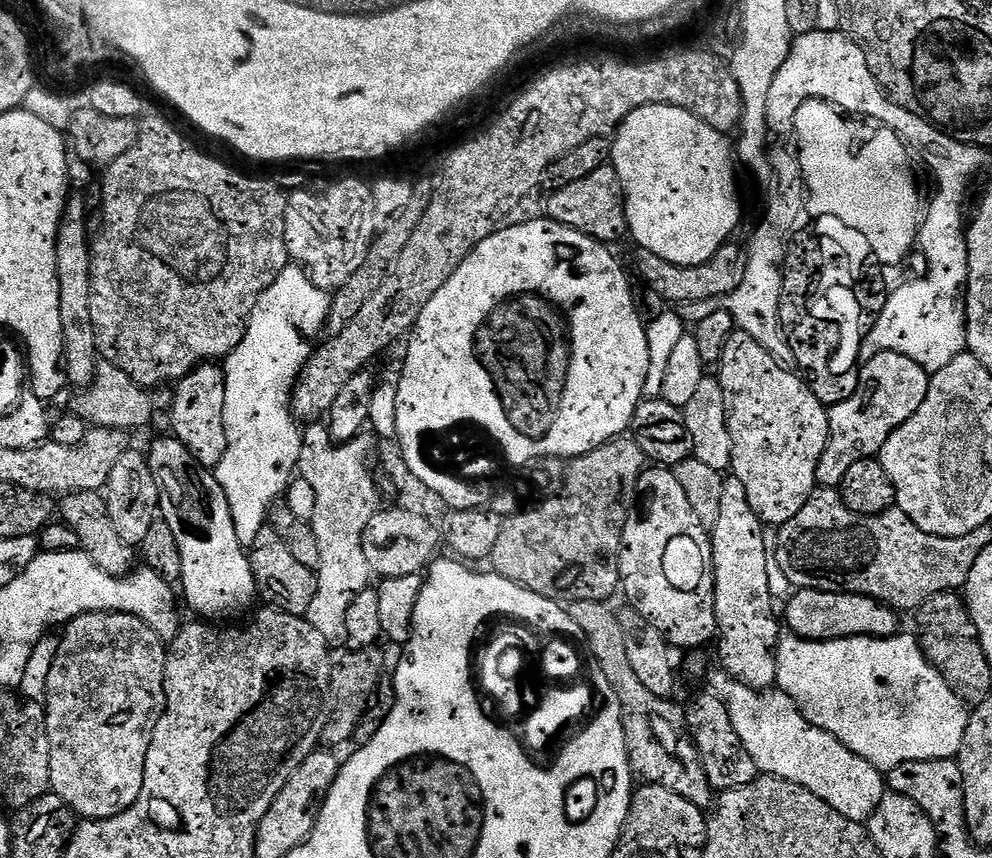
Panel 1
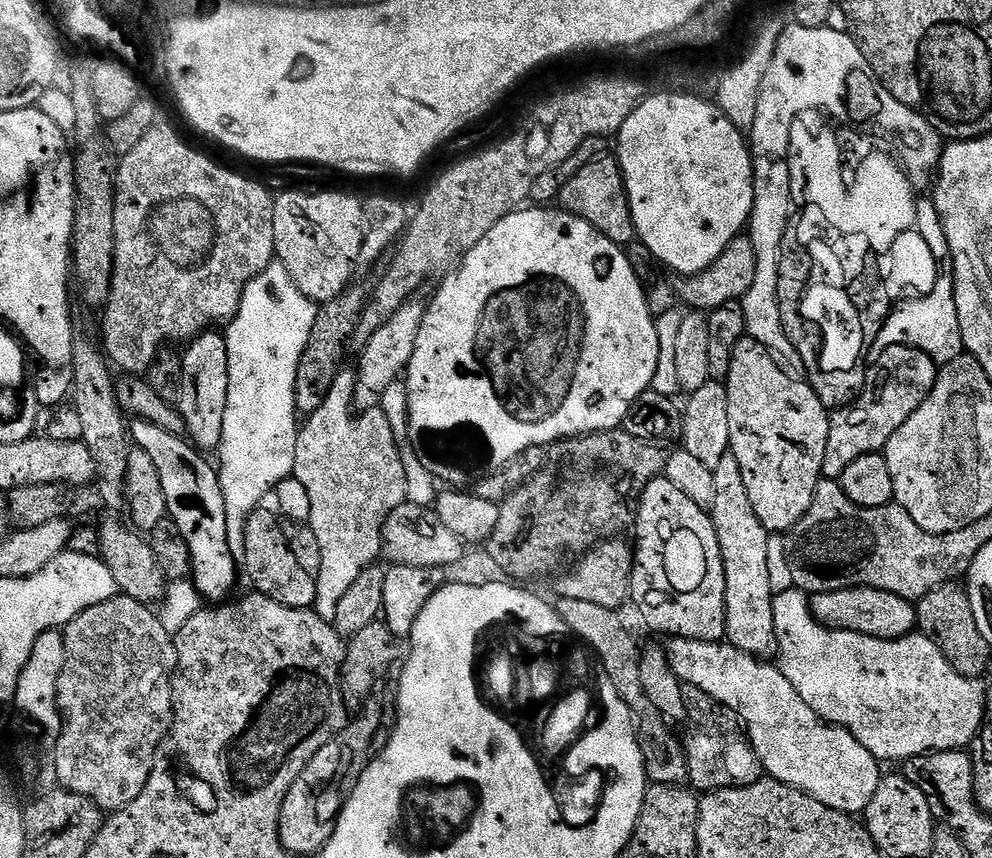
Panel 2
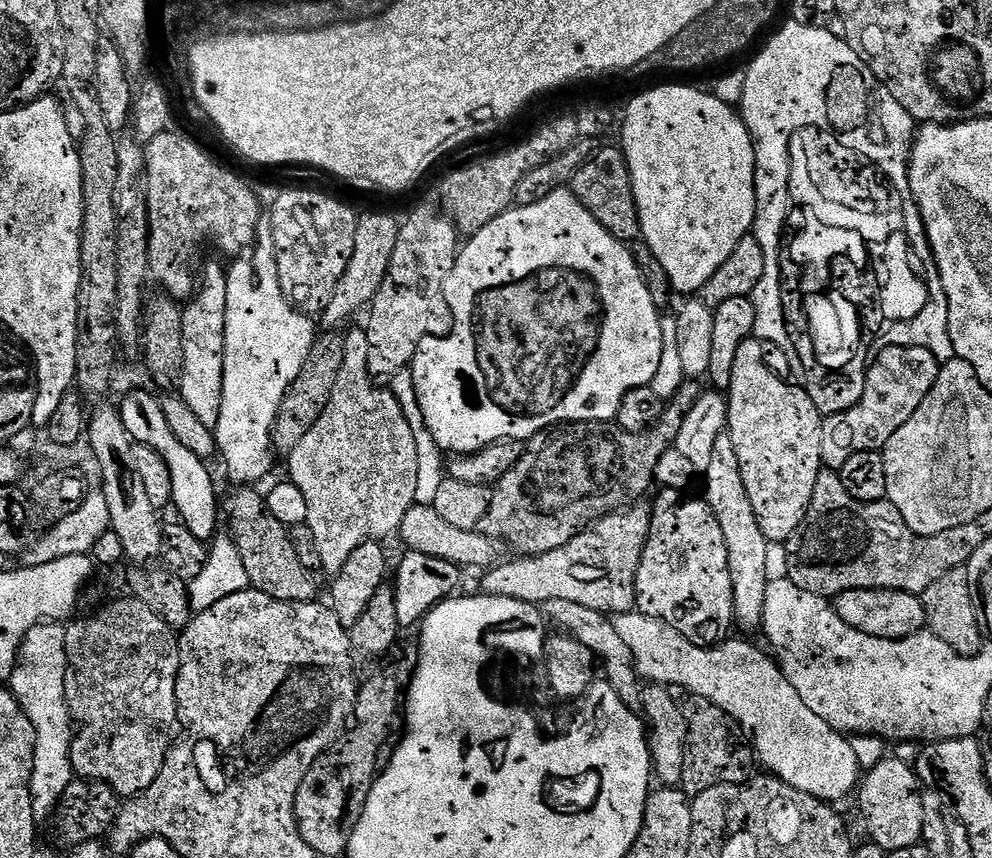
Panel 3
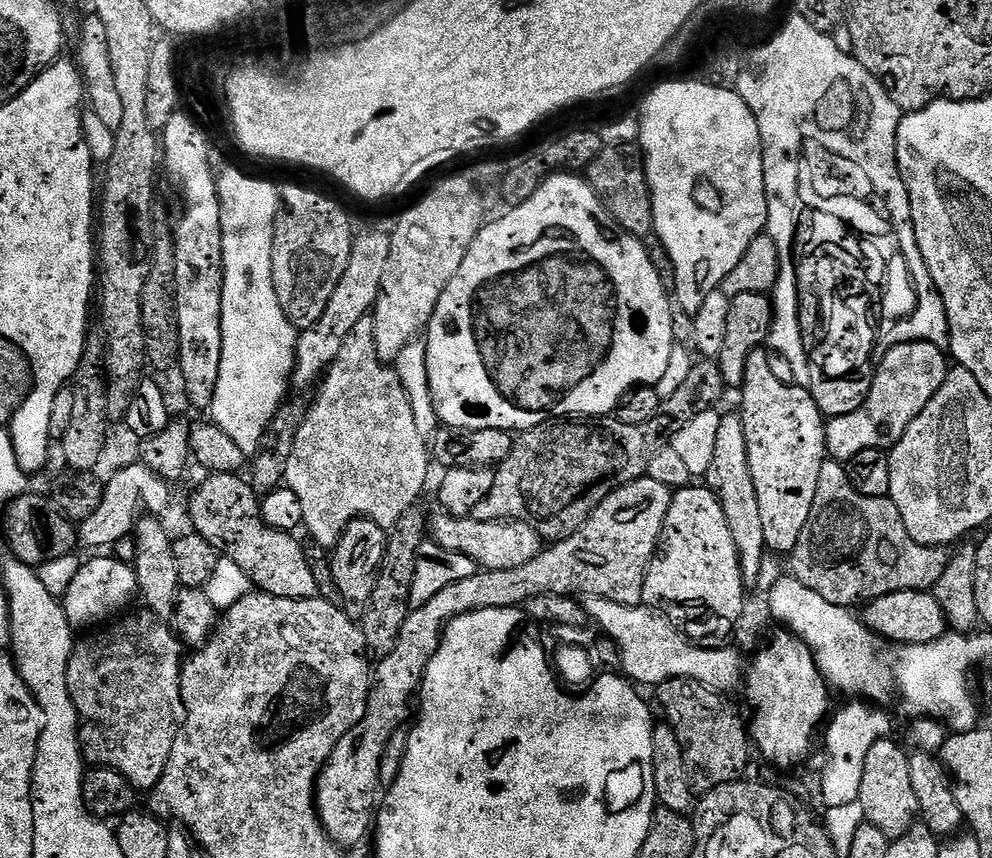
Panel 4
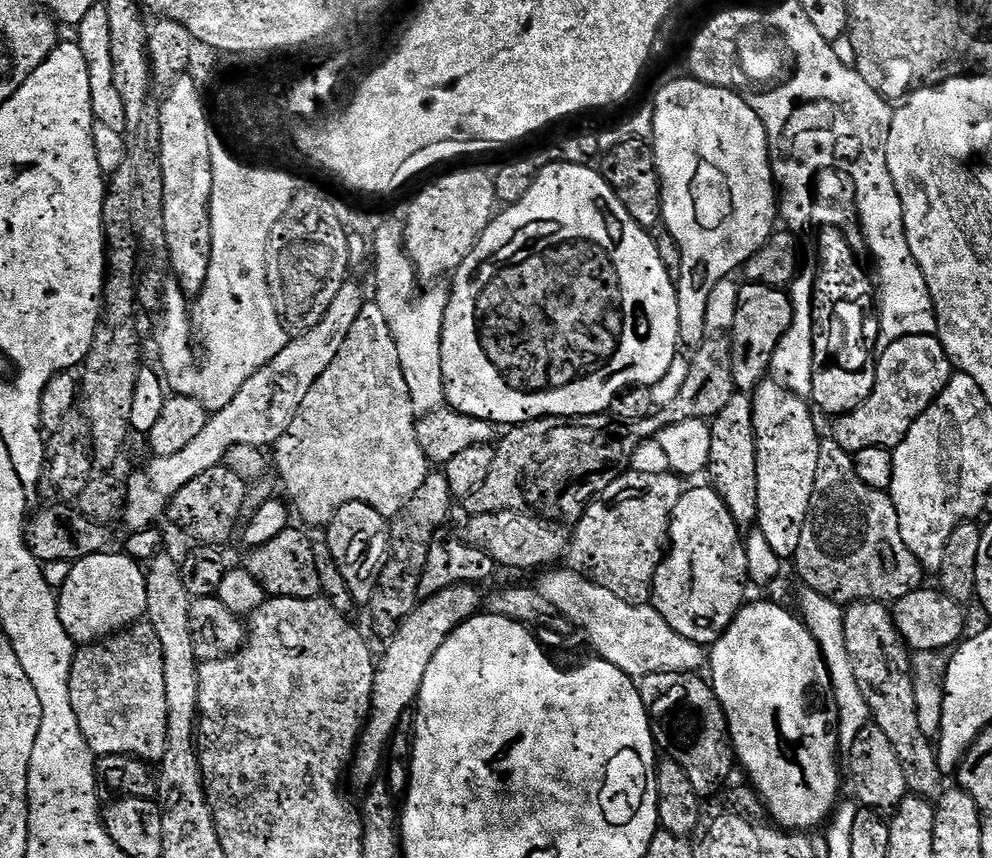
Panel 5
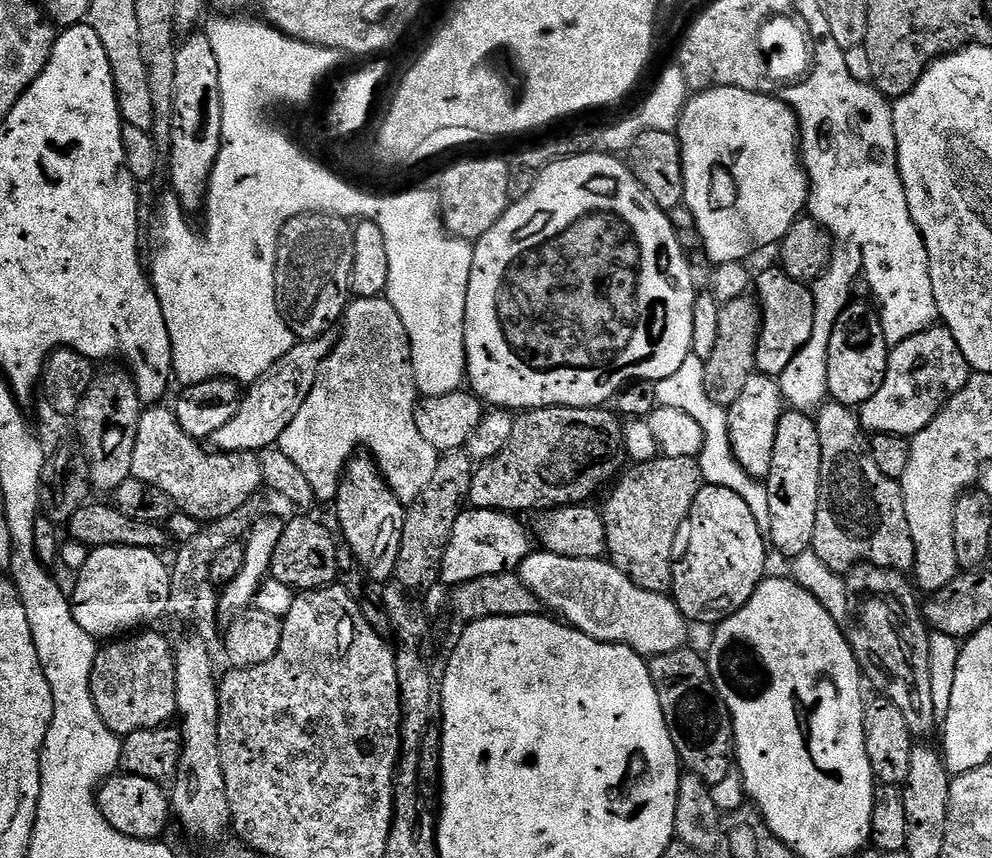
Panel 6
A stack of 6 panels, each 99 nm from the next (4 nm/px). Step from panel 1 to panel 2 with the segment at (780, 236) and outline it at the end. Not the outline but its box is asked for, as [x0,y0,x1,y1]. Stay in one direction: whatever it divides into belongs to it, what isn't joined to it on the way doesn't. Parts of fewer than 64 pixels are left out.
[740,156,807,380]

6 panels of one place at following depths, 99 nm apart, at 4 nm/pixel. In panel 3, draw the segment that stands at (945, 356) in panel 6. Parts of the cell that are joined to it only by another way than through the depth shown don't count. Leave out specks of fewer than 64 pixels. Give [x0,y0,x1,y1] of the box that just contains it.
[821,346,941,470]

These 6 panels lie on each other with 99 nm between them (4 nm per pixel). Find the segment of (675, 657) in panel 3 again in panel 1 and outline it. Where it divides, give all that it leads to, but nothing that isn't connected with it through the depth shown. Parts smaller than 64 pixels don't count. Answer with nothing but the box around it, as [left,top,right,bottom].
[710,670,885,822]

